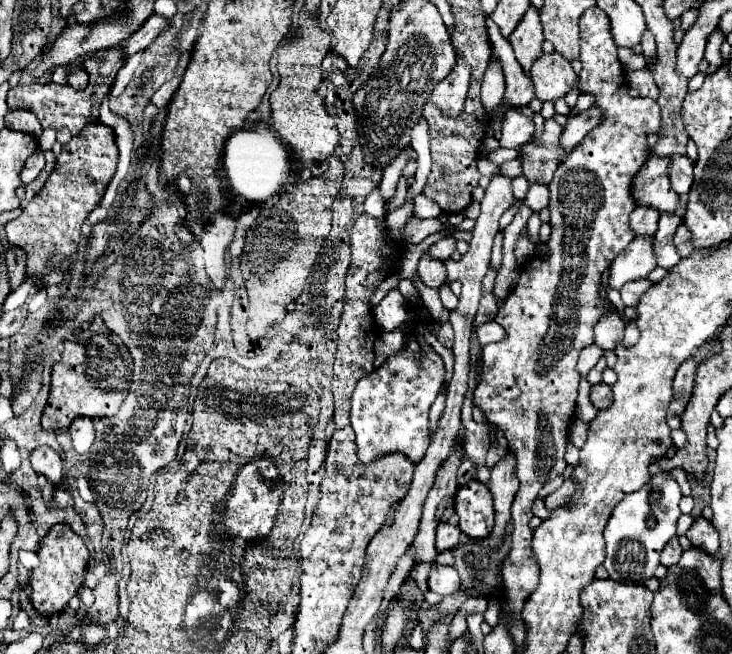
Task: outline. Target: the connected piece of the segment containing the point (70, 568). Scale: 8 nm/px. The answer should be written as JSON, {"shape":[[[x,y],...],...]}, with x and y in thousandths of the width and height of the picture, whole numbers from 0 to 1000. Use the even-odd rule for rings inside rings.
{"shape":[[[78,801],[67,810],[51,847],[53,847],[53,865],[42,872],[42,887],[40,887],[42,911],[40,914],[42,914],[45,930],[53,933],[53,939],[70,942],[70,939],[83,936],[111,899],[116,872],[122,862],[122,841],[116,829],[100,810],[94,810],[94,804]]]}

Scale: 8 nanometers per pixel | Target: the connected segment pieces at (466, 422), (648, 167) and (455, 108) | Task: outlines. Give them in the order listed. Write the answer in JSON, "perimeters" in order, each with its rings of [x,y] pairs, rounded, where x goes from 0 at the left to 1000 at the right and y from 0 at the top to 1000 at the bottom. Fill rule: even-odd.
{"perimeters":[[[[643,563],[643,578],[641,578],[641,593],[635,602],[633,627],[630,627],[630,645],[635,651],[635,697],[641,697],[649,706],[652,716],[652,734],[665,740],[668,737],[668,716],[663,713],[663,685],[671,682],[671,667],[668,667],[668,651],[665,648],[652,648],[643,636],[646,630],[646,596],[649,596],[649,569]]],[[[889,235],[884,251],[867,266],[862,297],[873,315],[895,315],[900,324],[925,321],[928,300],[914,281],[914,248],[917,242]]],[[[624,83],[624,101],[619,101],[613,119],[608,119],[602,128],[594,131],[594,138],[586,147],[586,156],[597,159],[602,171],[611,177],[624,177],[633,168],[633,156],[638,150],[643,107],[635,101],[635,92]]]]}

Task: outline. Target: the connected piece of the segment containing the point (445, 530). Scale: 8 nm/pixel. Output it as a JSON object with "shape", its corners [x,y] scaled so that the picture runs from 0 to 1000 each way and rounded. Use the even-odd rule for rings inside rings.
{"shape":[[[600,801],[597,804],[597,841],[608,844],[608,841],[619,841],[630,826],[630,810],[627,804],[616,804],[616,801]]]}

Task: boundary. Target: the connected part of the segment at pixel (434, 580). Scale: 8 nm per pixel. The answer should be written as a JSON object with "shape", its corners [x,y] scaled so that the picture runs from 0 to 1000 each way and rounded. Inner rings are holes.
{"shape":[[[594,862],[594,869],[589,869],[589,875],[586,875],[586,902],[589,905],[613,911],[613,908],[622,908],[627,902],[627,896],[630,896],[627,878],[619,865]]]}

